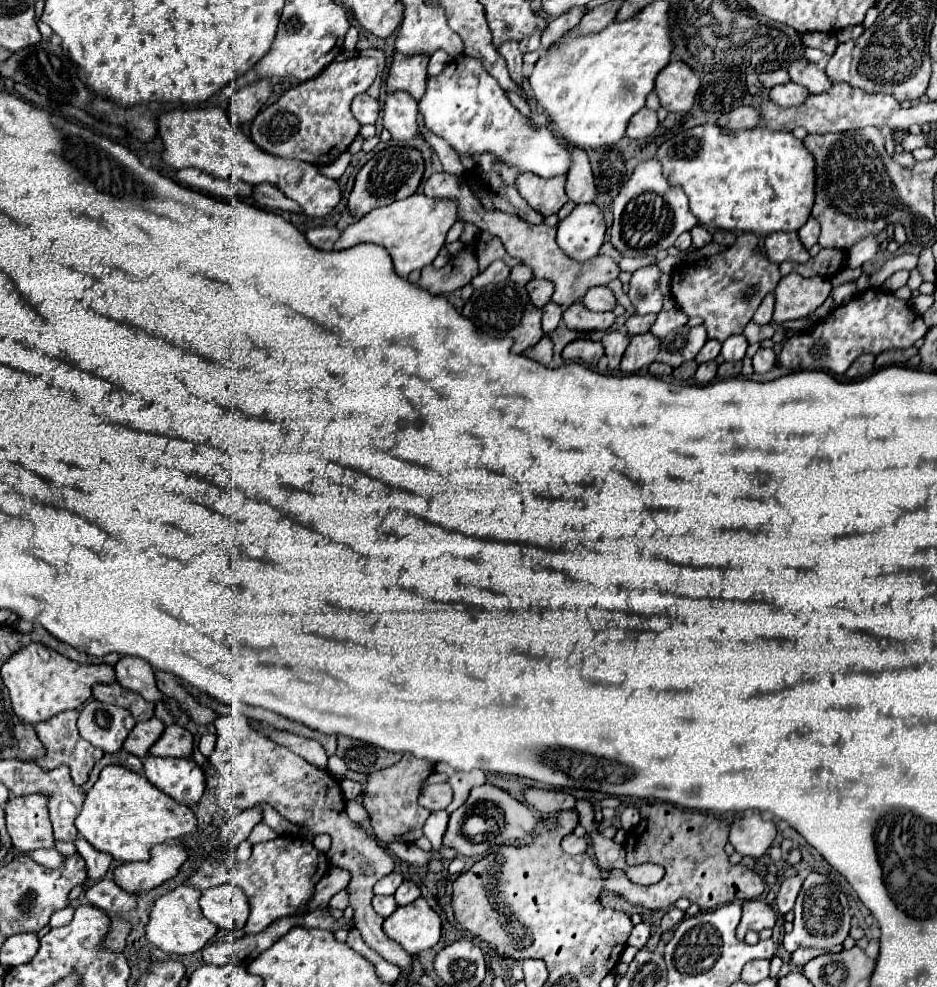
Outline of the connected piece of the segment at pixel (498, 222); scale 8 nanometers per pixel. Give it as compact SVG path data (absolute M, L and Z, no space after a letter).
M444 172L442 174L432 174L424 184L424 194L430 196L430 198L442 198L442 200L456 202L458 204L458 220L472 222L480 230L486 230L486 232L498 236L510 256L520 258L520 262L524 262L526 266L532 268L534 278L546 278L554 284L552 300L556 304L560 304L562 308L568 308L570 304L580 302L590 288L608 284L610 280L618 278L618 274L620 274L618 264L612 258L606 258L606 256L590 258L590 262L574 262L572 258L566 258L566 254L562 254L562 250L556 244L556 228L550 228L546 224L534 226L534 224L522 222L516 216L510 216L506 212L486 210L480 204L480 200L474 198L468 184L458 180L456 176L450 176L450 174L444 174Z

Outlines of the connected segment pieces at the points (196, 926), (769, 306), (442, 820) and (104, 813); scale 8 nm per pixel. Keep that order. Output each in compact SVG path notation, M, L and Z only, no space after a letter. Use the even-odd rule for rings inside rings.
M184 884L172 892L166 892L162 898L158 898L154 902L150 922L146 926L146 938L168 954L182 956L182 954L192 954L196 950L202 950L216 936L218 926L202 916L200 906L198 906L200 894L202 894L200 890Z
M768 294L768 296L762 300L760 308L756 310L754 322L756 322L756 324L770 324L770 322L772 322L772 310L774 310L774 294Z
M444 810L432 812L424 824L424 836L432 842L432 848L436 852L442 848L442 836L446 832L446 826L448 826L448 812Z
M112 764L100 772L98 782L88 790L82 812L76 818L76 828L84 840L88 840L96 850L110 854L114 860L118 860L118 862L144 862L146 858L150 858L152 846L162 844L166 840L178 840L178 838L194 832L196 830L196 816L188 806L182 806L182 804L166 798L166 794L162 794L162 790L158 790L154 784L150 784L144 774L136 774L124 766Z

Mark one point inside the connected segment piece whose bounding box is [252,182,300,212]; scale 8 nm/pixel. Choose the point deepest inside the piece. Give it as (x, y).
(268, 195)

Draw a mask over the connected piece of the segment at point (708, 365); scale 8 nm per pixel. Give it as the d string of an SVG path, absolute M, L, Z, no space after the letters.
M714 360L700 364L698 370L696 370L696 376L694 376L696 382L698 382L698 384L708 384L708 382L712 382L714 376L716 376L716 368L718 368L718 364L716 364Z

